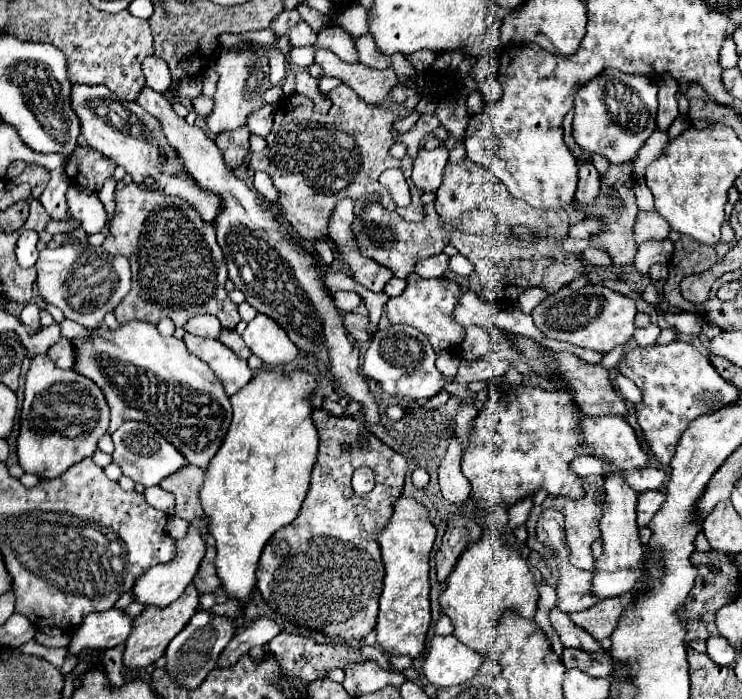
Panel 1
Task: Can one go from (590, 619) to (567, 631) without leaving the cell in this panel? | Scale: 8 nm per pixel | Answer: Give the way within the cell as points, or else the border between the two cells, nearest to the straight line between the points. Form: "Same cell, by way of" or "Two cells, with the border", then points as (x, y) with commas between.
Two cells, with the border (567, 614), (572, 623), (587, 631), (596, 641), (600, 642)

